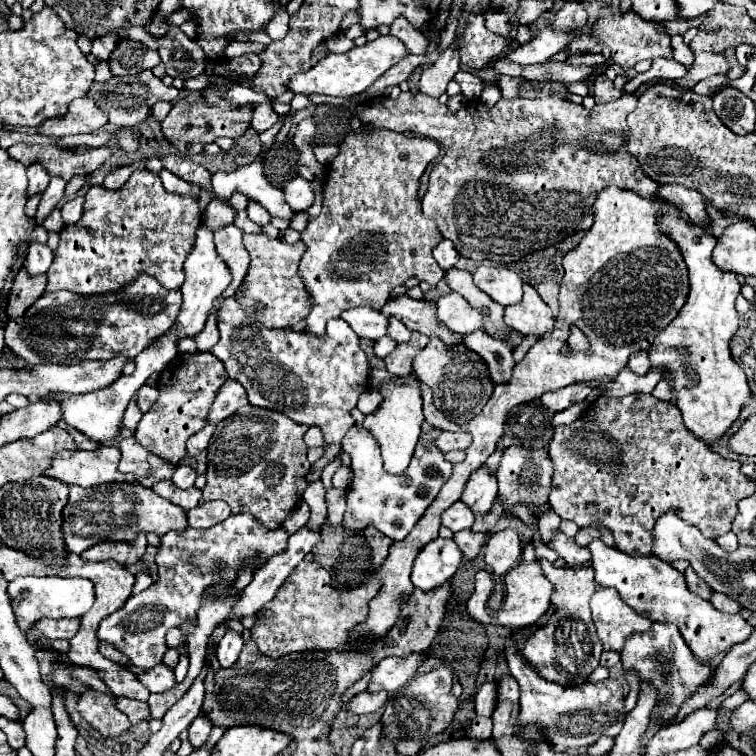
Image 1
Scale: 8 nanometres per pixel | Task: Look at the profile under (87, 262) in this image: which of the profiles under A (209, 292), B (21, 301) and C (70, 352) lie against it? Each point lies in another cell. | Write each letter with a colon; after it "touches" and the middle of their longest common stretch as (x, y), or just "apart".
A: touches (187, 255)
B: touches (46, 282)
C: touches (115, 291)

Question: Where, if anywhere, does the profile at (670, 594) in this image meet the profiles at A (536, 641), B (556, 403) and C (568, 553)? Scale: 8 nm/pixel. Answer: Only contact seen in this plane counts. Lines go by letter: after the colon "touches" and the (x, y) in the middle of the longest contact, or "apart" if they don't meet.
A: touches (593, 575)
B: apart
C: touches (590, 555)

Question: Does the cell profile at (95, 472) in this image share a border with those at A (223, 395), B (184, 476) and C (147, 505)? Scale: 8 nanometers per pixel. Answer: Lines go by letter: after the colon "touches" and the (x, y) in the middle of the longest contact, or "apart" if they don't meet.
A: apart
B: apart
C: touches (102, 483)

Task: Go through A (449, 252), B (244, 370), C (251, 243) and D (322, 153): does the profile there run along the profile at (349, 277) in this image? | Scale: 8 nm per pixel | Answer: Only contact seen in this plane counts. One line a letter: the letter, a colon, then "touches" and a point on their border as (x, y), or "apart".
A: touches (434, 256)
B: touches (324, 330)
C: touches (303, 279)
D: touches (335, 157)

